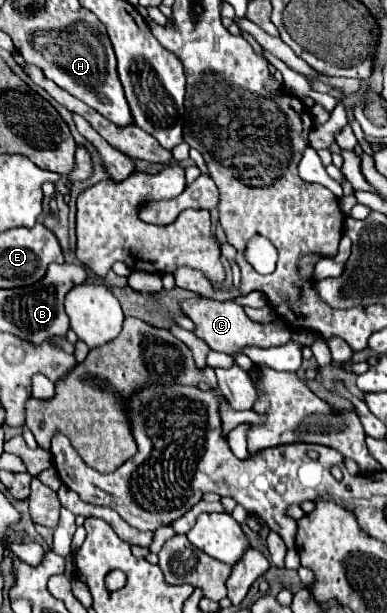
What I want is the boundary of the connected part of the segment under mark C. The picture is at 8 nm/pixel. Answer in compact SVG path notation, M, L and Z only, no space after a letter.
M195 297L195 299L185 299L179 303L181 311L195 323L193 333L203 339L213 351L223 351L223 353L237 353L241 347L245 345L255 345L255 347L275 347L275 345L285 345L291 339L289 329L285 327L277 327L273 323L269 325L261 325L251 321L243 307L233 303L233 301L211 301L211 299L203 299L203 297Z

